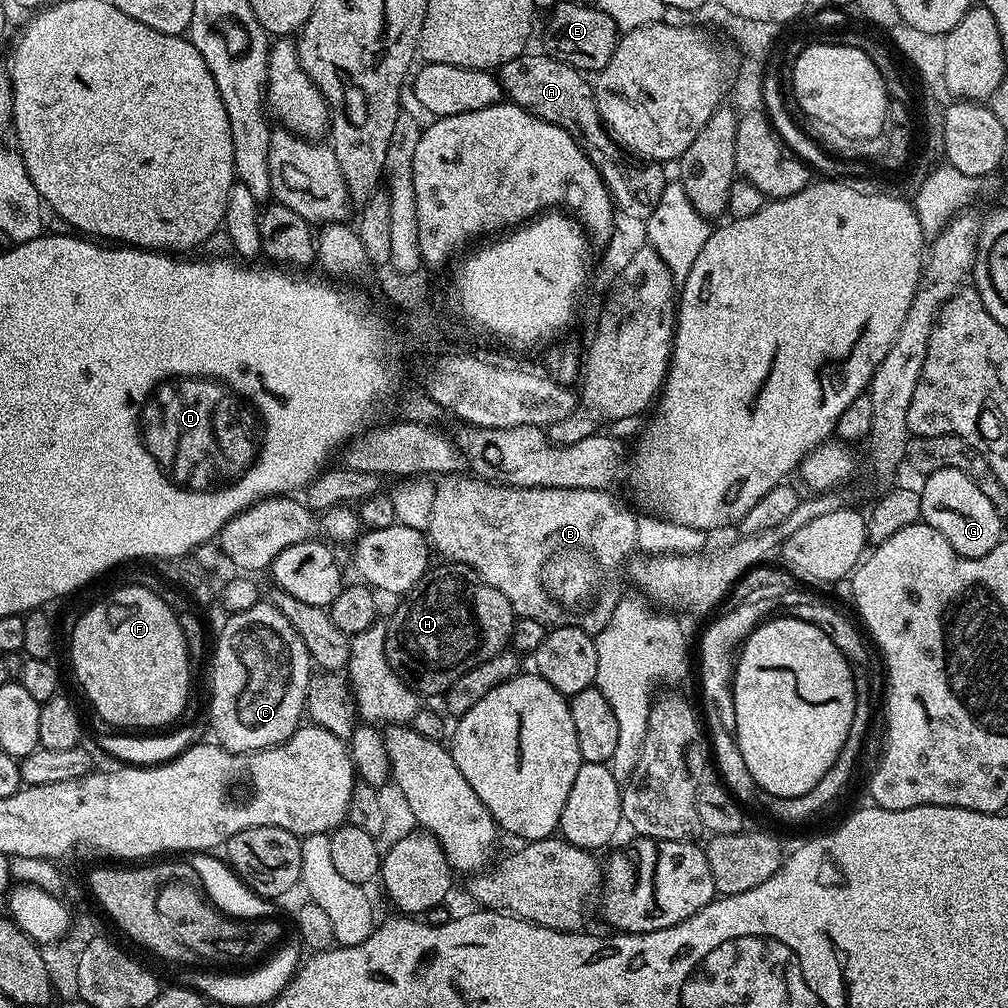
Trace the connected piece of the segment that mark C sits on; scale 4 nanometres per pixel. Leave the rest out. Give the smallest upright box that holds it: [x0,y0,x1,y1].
[208,602,314,752]

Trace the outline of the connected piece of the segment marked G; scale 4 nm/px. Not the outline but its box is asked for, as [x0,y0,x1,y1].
[919,468,1002,558]

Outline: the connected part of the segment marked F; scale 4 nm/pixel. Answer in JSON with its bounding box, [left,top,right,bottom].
[72,584,192,730]

